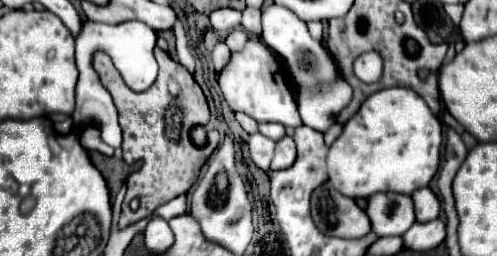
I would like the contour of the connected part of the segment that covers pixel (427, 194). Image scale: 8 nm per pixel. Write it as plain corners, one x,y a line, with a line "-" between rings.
429,187
417,189
411,197
413,197
413,203
415,203
417,221
431,221
431,219
439,217
441,203
439,203
439,199
435,197
435,193

